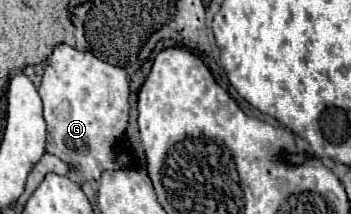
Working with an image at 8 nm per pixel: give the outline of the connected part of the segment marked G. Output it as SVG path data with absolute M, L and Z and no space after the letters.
M57 44L49 56L39 96L47 122L45 152L67 162L81 182L97 180L103 170L133 166L131 150L115 146L129 120L129 74L125 68L107 64L91 52Z

